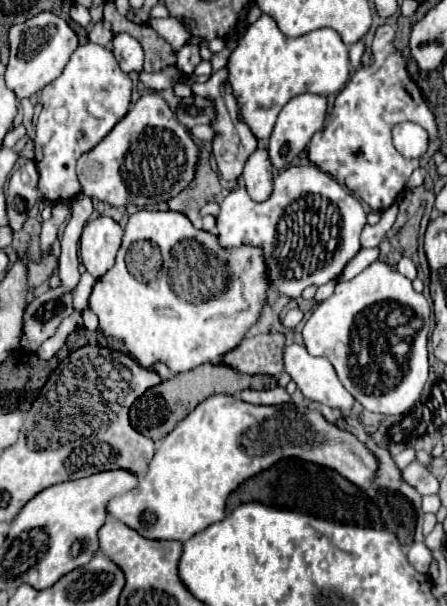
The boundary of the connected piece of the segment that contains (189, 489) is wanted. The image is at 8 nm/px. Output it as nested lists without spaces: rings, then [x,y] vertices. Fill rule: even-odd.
[[[213,395],[201,401],[175,429],[163,439],[161,447],[155,451],[145,477],[137,483],[133,491],[109,499],[109,515],[129,529],[137,531],[145,539],[167,539],[185,543],[195,533],[207,529],[209,525],[225,517],[225,501],[231,491],[235,491],[245,479],[257,475],[259,471],[271,467],[283,457],[297,457],[317,465],[331,467],[339,471],[345,479],[375,495],[373,477],[377,473],[377,459],[369,449],[349,431],[343,431],[335,425],[329,425],[319,411],[299,409],[295,405],[251,405],[235,395]]]

